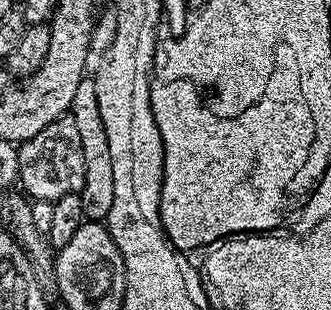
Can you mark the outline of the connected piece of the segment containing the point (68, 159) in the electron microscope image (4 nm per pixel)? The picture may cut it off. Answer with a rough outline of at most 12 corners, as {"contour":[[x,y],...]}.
{"contour":[[72,115],[19,145],[18,184],[32,200],[83,188]]}

